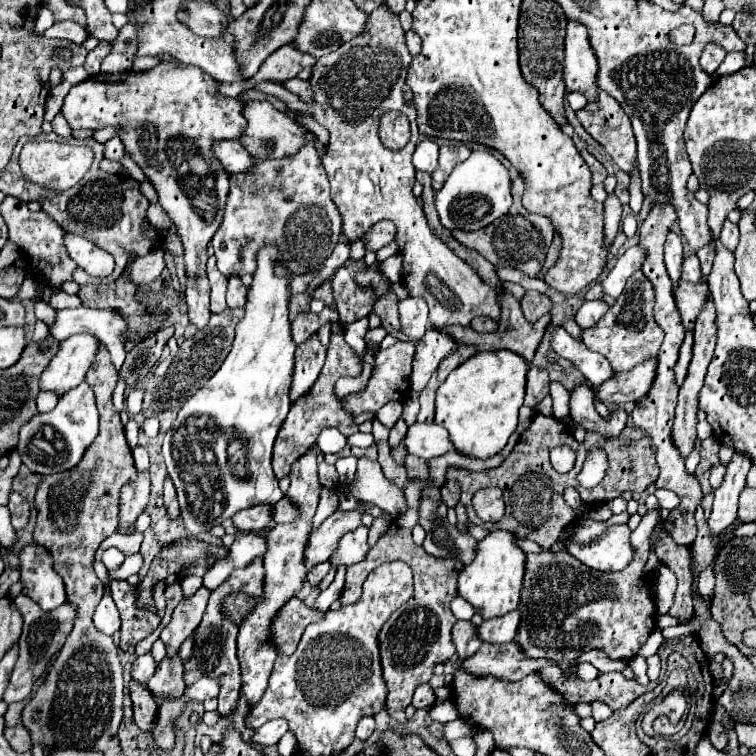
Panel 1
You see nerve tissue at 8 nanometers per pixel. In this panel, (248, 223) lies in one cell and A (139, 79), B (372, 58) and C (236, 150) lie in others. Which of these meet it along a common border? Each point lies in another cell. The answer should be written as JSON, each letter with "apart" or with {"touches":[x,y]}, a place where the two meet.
{"A":{"touches":[224,209]},"B":{"touches":[329,191]},"C":{"touches":[244,171]}}

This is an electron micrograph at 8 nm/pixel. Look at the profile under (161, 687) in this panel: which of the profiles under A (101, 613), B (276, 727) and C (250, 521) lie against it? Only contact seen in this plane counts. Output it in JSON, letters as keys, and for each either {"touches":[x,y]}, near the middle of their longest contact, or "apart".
{"A":"apart","B":"apart","C":"apart"}

